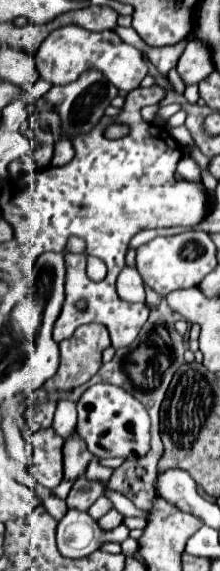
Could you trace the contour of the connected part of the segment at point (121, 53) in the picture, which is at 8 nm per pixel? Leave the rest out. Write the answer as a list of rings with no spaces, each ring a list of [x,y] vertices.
[[[67,25],[57,31],[53,31],[39,47],[37,55],[37,69],[41,79],[53,83],[53,85],[67,85],[75,81],[83,71],[95,67],[101,69],[101,73],[119,89],[119,91],[133,91],[141,85],[143,77],[147,75],[147,63],[139,49],[133,45],[123,43],[113,31],[87,31],[77,25]]]

